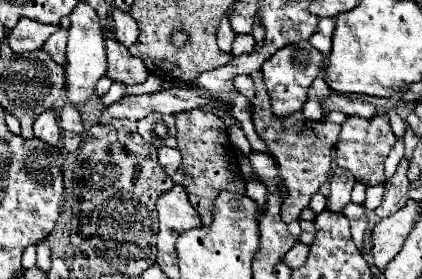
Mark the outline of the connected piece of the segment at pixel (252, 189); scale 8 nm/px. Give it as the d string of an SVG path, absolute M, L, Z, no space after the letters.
M246 182L246 196L256 202L256 206L258 206L256 218L260 218L264 212L264 206L266 206L266 186L260 182Z

